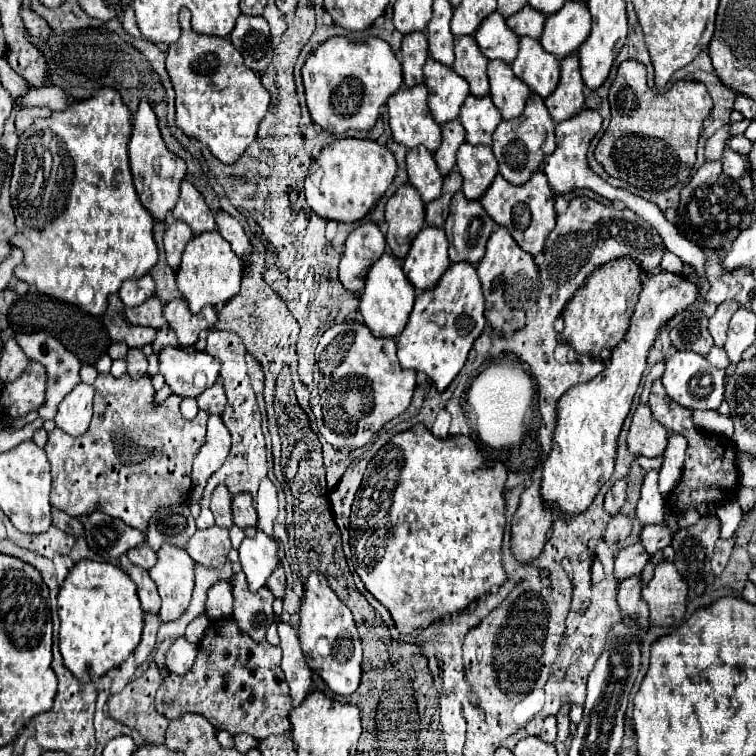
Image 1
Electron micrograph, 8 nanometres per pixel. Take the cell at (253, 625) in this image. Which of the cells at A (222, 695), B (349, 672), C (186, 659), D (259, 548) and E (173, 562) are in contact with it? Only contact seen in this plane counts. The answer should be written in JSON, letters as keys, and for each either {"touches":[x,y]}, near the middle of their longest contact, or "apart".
{"A":{"touches":[246,631]},"B":"apart","C":"apart","D":{"touches":[247,584]},"E":"apart"}

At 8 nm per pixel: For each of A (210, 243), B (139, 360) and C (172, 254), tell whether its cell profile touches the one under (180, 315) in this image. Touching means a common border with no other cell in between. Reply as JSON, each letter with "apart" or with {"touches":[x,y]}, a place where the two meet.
{"A":{"touches":[198,311]},"B":"apart","C":"apart"}

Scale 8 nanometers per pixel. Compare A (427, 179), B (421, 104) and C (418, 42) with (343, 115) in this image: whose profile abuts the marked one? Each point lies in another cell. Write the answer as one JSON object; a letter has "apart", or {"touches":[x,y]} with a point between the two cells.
{"A":"apart","B":{"touches":[391,95]},"C":{"touches":[402,70]}}

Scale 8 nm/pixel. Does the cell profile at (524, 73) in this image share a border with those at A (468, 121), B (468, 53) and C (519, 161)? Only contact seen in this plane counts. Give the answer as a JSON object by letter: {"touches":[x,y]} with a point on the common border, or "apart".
{"A":"apart","B":"apart","C":{"touches":[538,95]}}

